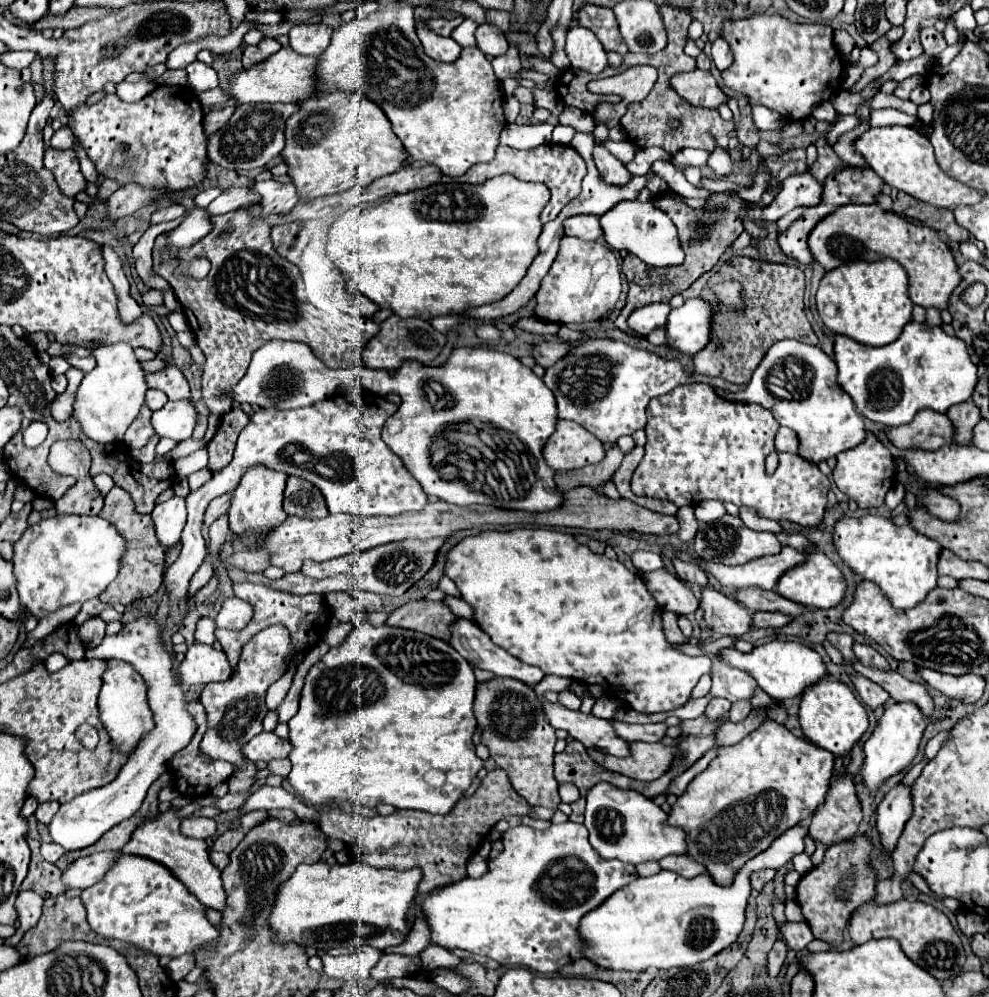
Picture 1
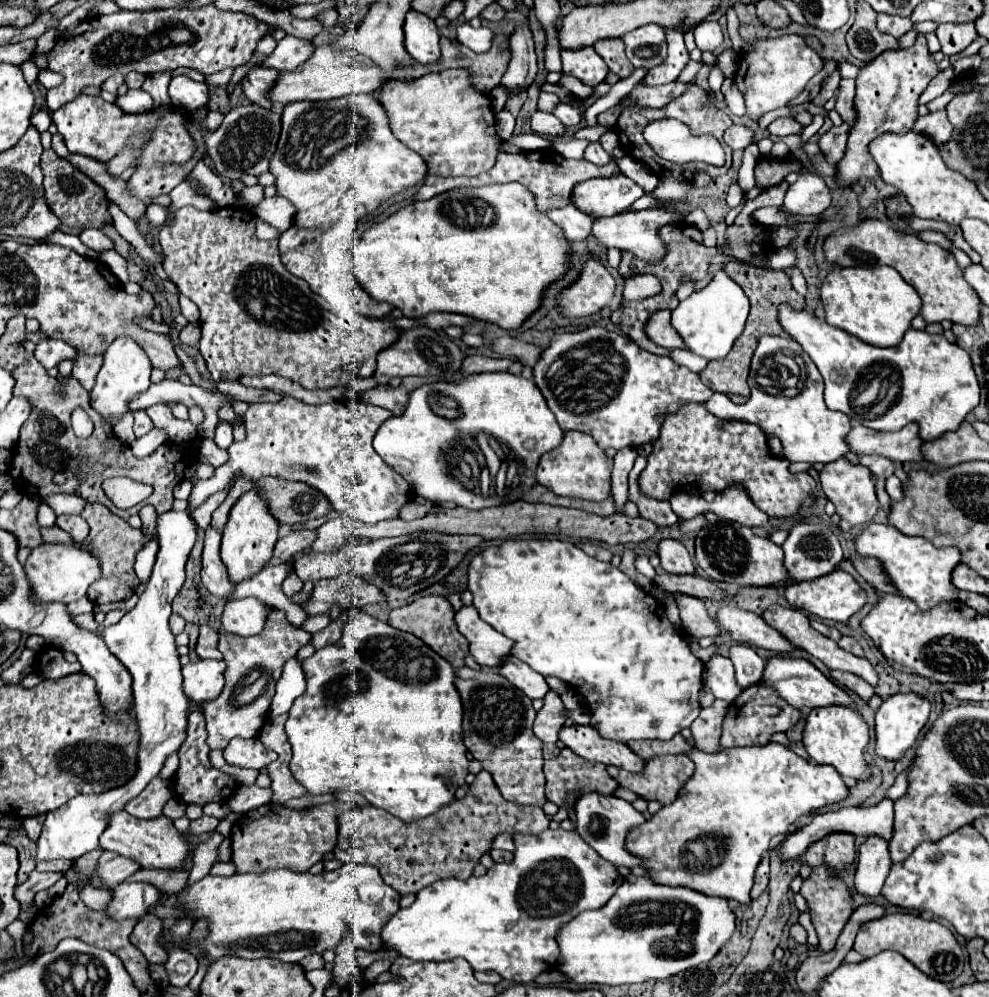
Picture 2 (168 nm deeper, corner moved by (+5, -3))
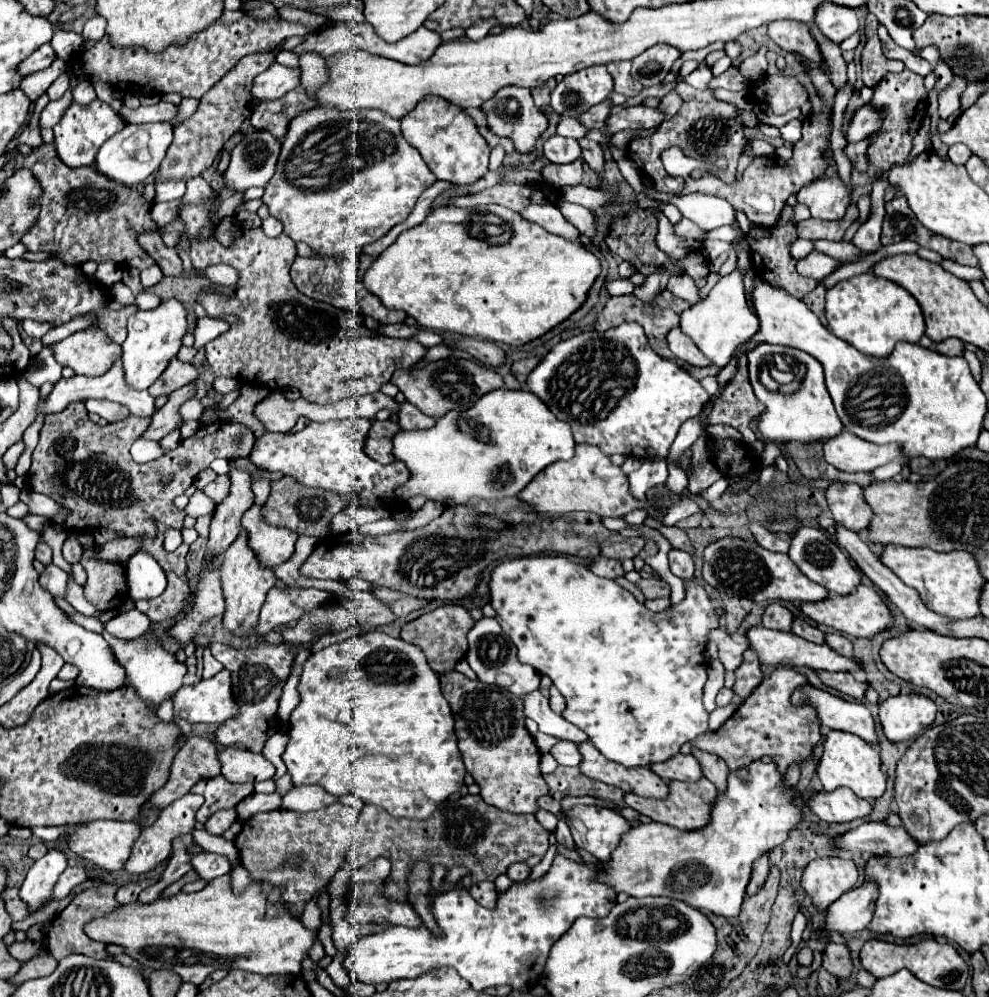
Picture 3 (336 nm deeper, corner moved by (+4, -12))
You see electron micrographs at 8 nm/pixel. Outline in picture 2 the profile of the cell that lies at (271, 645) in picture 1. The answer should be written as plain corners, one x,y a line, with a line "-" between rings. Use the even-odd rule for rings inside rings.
274,610
260,634
242,638
234,634
220,634
220,652
226,663
226,686
216,700
202,702
200,708
206,718
206,744
210,750
224,750
228,742
236,736
254,738
260,734
270,702
274,696
274,686
282,676
284,664
296,656
296,652
310,642
310,634
302,628
292,626
282,610

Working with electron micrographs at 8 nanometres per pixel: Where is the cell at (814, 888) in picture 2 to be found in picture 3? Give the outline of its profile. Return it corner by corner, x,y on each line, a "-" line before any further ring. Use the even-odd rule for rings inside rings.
827,943
825,953
823,953
823,967
839,979
849,979
853,973
853,963
851,963
851,953
845,945
837,943

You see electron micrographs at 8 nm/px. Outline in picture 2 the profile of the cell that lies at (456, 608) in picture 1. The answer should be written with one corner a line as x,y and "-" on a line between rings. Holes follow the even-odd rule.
462,606
454,618
456,618
458,630
470,642
470,654
480,666
498,666
500,660
510,654
510,648
514,642
502,636
484,620
480,620
476,608

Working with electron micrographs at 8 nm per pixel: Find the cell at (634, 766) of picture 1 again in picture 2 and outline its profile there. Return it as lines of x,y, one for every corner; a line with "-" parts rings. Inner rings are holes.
662,754
644,760
642,772
626,772
616,766
608,766
606,770
622,788
632,790
646,800
670,804
694,774
694,762
684,754

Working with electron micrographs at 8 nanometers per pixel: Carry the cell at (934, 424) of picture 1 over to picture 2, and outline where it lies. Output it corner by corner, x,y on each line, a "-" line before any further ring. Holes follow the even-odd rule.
910,422
898,432
878,432
866,426
854,426
848,442
858,454
882,454
896,462
920,462
924,460
922,444
924,440
918,436
920,426

